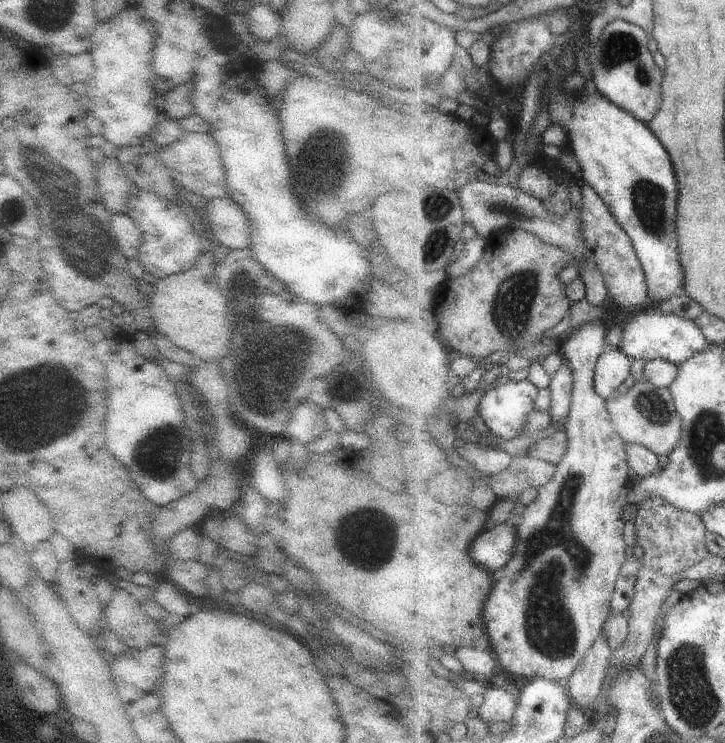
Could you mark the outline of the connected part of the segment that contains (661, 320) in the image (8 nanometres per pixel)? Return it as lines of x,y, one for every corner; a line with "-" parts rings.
652,303
649,308
630,314
630,316
622,324
621,348
634,358
643,358
649,361
660,357
681,365
692,358
693,354
699,353
709,345
704,329
700,328
696,320
653,308

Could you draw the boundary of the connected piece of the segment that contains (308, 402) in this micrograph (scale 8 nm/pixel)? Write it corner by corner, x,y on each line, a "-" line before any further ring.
308,396
294,409
284,435
308,444
328,428
325,410

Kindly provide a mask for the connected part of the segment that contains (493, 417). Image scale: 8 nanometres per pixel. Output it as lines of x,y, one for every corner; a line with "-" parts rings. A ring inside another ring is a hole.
527,378
511,380
508,384
498,382
491,386
478,406
478,411
491,433
507,441
522,437
529,425
530,415
536,410
540,389

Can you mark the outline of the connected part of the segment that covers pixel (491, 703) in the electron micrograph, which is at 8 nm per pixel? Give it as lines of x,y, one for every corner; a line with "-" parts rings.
489,685
478,718
488,723
512,721
516,714
516,696
506,688

